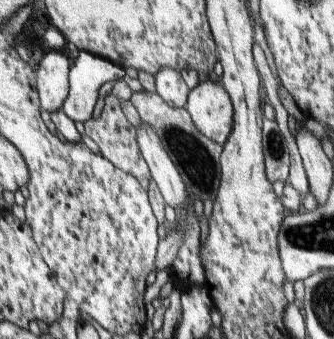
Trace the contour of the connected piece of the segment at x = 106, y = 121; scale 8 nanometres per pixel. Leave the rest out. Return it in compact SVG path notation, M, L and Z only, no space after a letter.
M123 79L115 81L113 85L113 91L105 97L105 105L103 105L103 111L99 113L97 119L89 119L89 121L83 121L83 129L85 129L85 135L89 139L93 139L99 147L99 155L103 155L105 159L109 159L117 169L121 169L125 175L133 175L137 179L137 183L141 187L145 187L151 179L151 173L149 173L149 167L145 163L145 159L141 157L141 151L137 147L137 135L135 135L135 127L123 117L121 109L119 109L119 99L131 99L131 91L129 87L125 85Z

